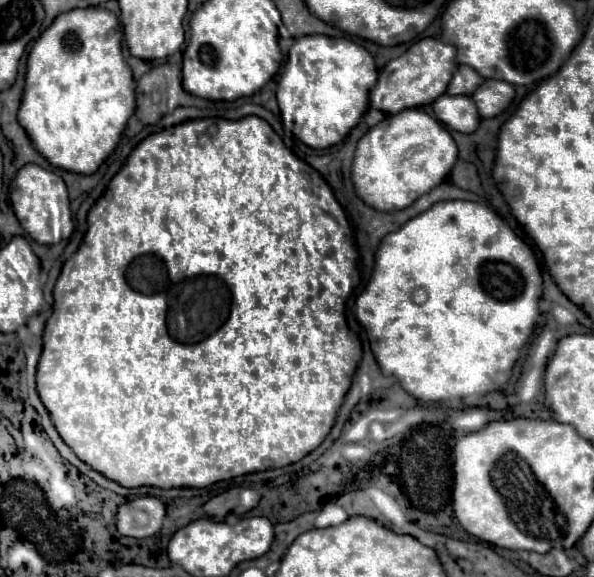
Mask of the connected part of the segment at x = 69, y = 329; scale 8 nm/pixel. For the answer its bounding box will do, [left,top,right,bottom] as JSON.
[37,115,361,489]

